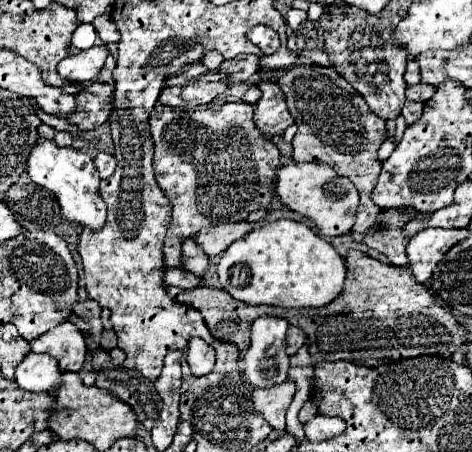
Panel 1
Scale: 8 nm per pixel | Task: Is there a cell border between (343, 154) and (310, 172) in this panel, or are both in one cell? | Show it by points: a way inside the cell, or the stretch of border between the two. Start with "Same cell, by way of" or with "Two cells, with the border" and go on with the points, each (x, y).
Two cells, with the border (293, 161), (322, 162), (324, 165), (332, 167), (338, 175), (350, 179), (356, 186), (360, 196), (360, 206), (351, 234)

